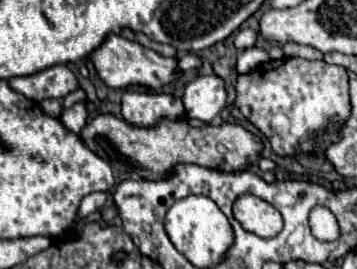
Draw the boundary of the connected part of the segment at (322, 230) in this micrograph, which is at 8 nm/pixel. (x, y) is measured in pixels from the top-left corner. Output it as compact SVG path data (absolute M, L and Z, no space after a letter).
M314 208L310 212L310 228L318 240L336 240L338 222L328 208Z

